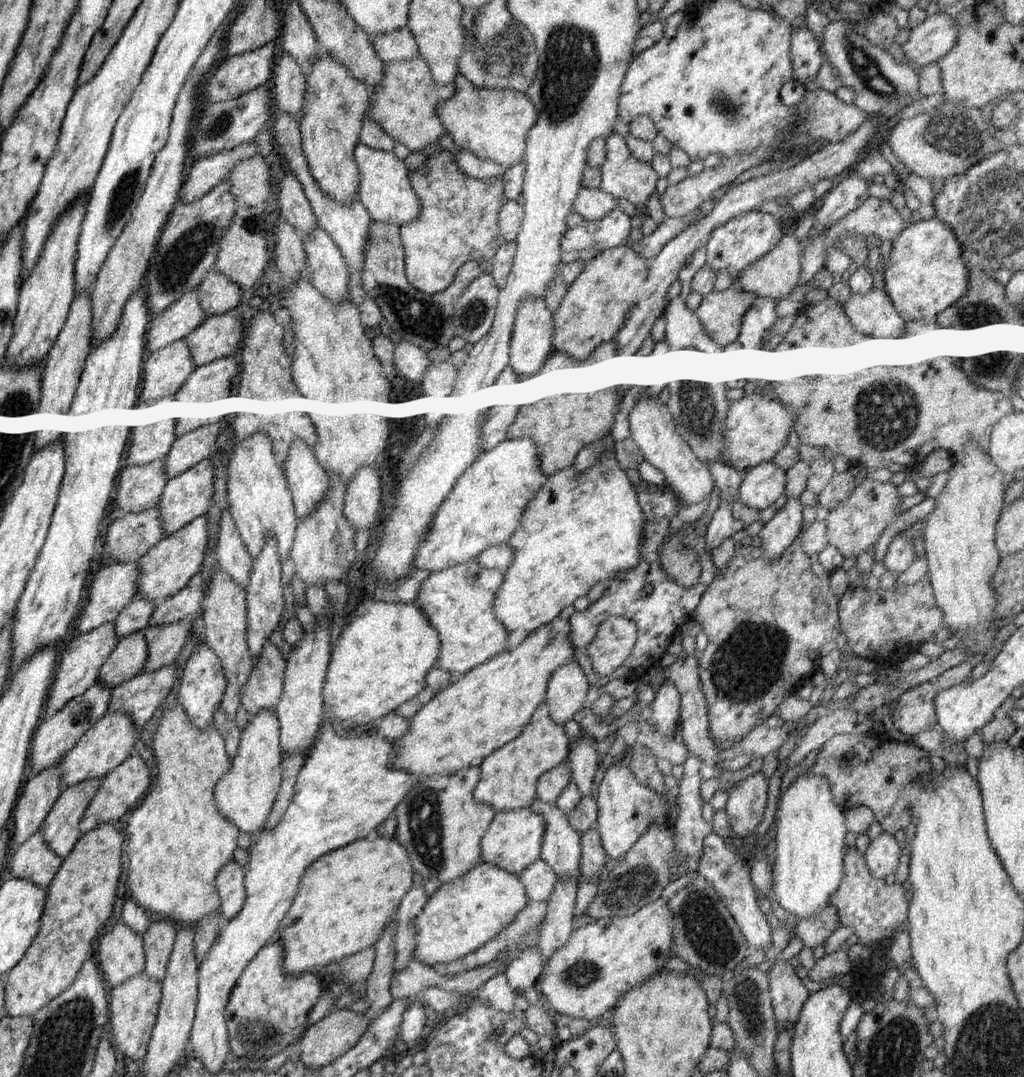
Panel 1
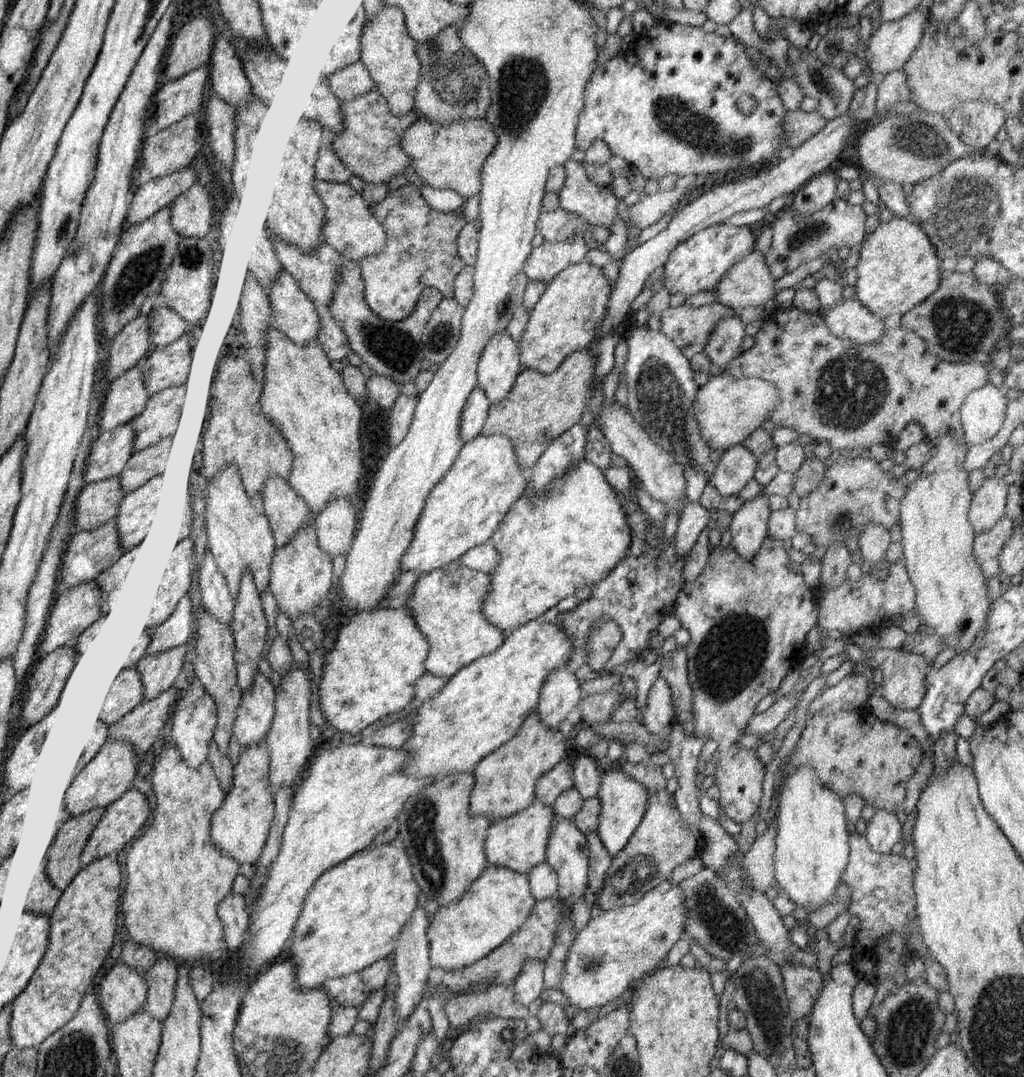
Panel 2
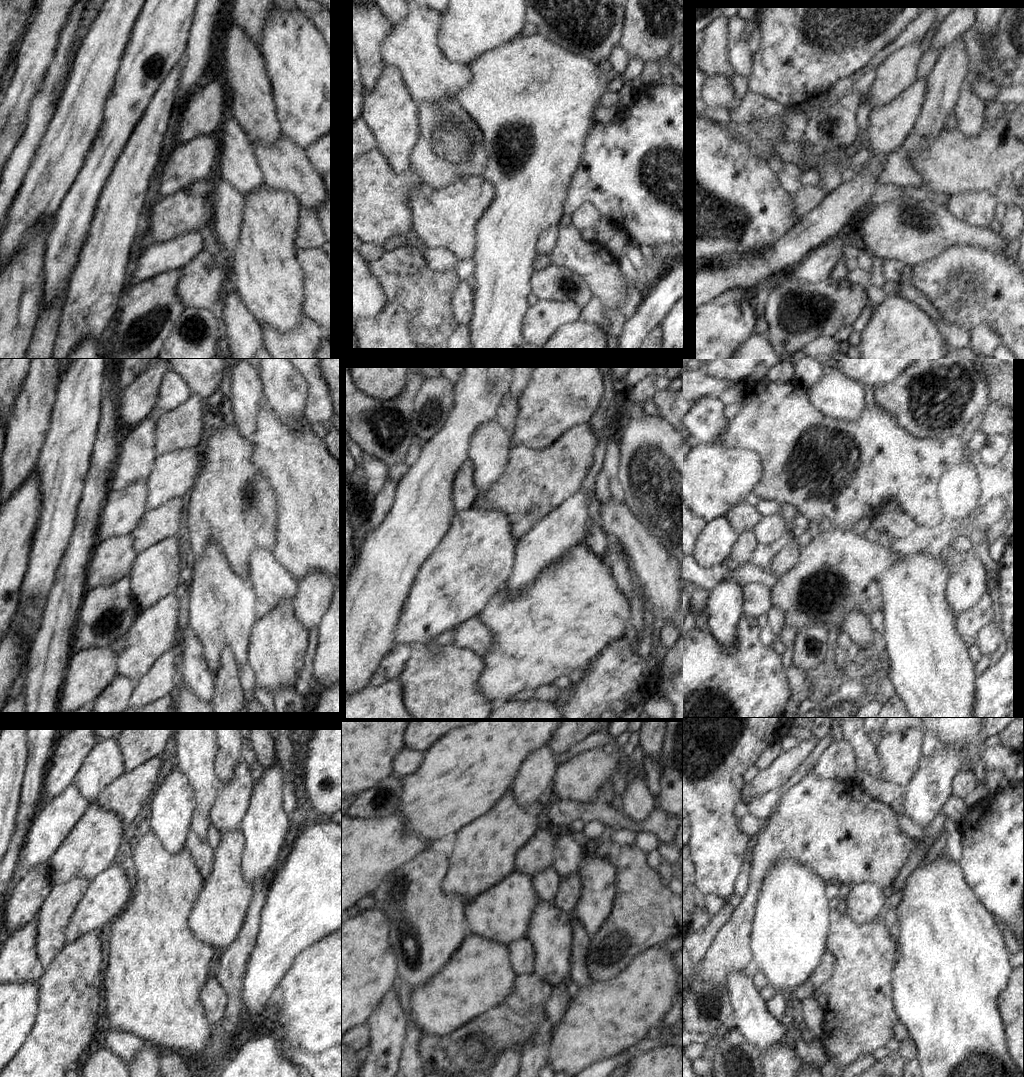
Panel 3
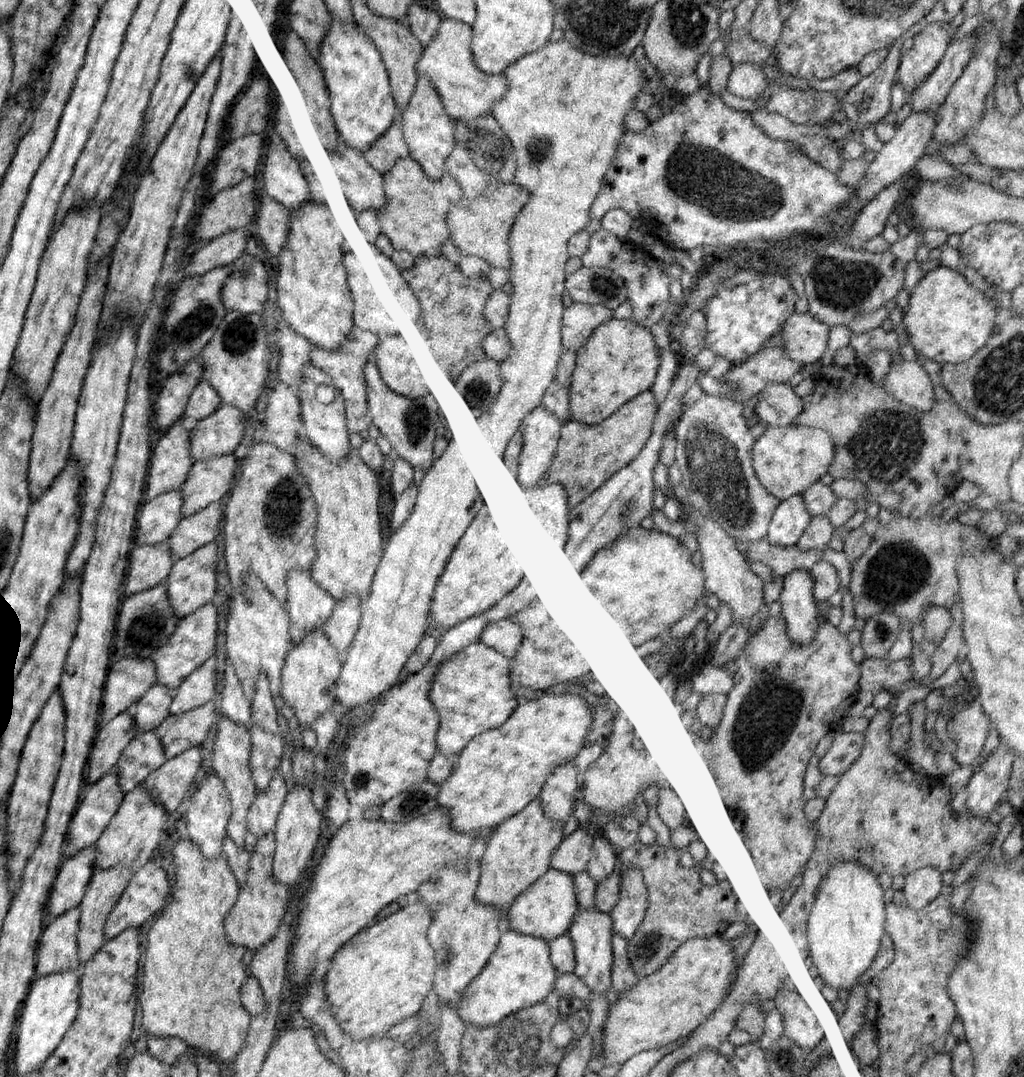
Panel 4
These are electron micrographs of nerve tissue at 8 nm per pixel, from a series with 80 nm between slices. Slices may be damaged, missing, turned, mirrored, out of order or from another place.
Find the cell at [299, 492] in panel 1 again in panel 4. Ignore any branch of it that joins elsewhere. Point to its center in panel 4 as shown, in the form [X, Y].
[309, 606]

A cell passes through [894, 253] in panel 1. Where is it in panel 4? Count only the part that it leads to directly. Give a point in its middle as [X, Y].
[948, 320]

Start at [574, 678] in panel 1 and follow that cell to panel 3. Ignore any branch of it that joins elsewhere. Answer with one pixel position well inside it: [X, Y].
[536, 774]

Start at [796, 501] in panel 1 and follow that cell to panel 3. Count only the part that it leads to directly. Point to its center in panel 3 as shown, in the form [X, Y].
[725, 606]

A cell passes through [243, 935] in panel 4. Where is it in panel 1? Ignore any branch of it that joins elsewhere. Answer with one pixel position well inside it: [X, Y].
[246, 795]

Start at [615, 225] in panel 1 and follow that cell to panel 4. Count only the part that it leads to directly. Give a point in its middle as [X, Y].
[580, 319]

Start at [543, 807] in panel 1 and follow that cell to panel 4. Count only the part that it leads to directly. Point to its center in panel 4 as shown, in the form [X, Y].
[591, 932]

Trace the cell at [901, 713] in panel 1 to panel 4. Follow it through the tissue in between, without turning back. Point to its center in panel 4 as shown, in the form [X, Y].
[970, 727]

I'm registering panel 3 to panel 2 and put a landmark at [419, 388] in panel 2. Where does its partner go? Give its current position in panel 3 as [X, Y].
[406, 464]

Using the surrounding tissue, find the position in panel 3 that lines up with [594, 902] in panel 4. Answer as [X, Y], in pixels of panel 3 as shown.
[560, 905]

